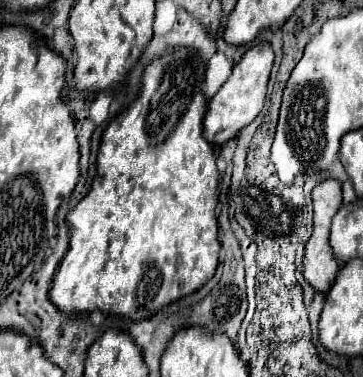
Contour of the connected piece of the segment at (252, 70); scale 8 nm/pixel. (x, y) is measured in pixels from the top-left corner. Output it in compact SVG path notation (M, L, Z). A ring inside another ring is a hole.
M259 42L253 48L245 52L239 64L233 66L233 72L229 80L219 88L219 92L209 100L205 120L203 120L203 130L207 142L221 146L227 140L235 138L249 122L255 120L255 116L261 112L265 104L265 94L267 94L267 82L273 66L273 50L269 42Z

